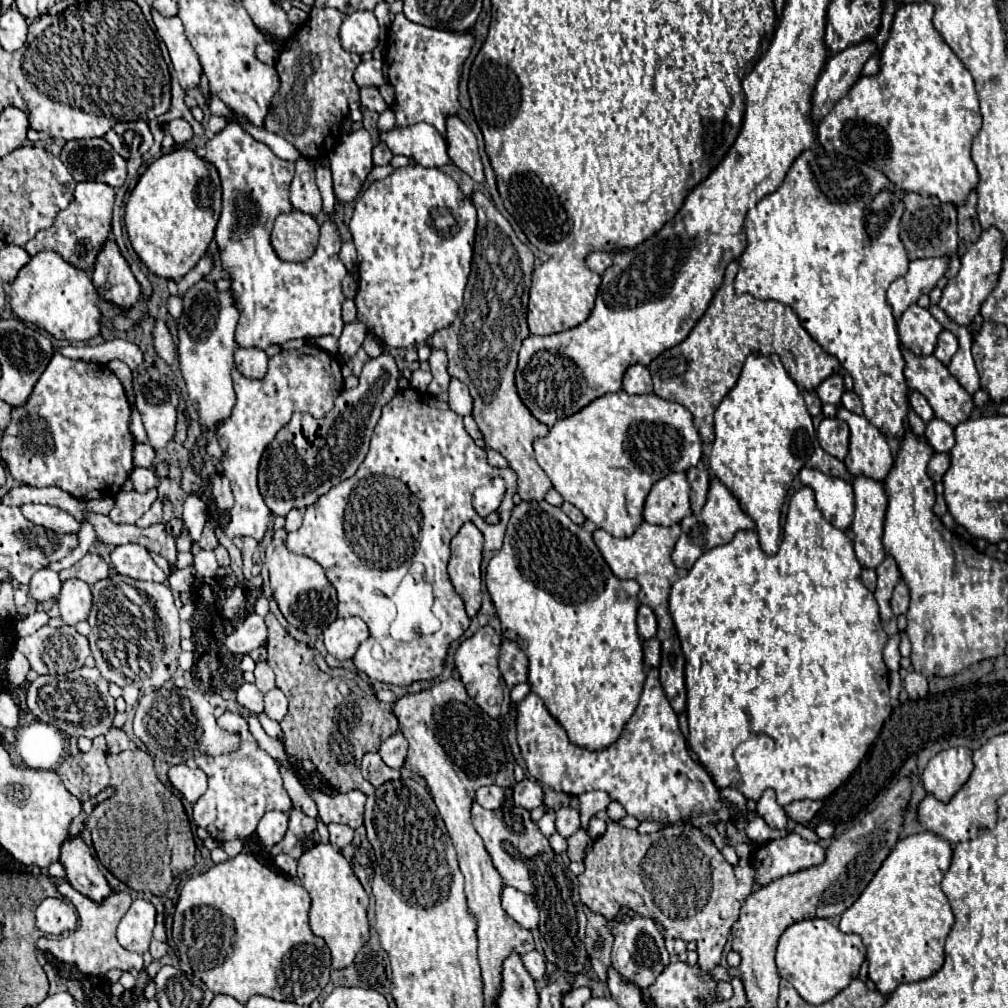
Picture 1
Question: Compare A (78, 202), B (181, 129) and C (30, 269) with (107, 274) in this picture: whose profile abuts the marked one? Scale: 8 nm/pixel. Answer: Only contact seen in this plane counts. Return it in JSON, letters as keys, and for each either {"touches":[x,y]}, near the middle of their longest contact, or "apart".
{"A":{"touches":[96,255]},"B":"apart","C":{"touches":[94,286]}}

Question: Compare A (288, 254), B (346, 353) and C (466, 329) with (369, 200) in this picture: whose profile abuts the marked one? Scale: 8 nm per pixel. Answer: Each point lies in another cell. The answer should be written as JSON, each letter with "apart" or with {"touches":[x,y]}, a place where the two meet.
{"A":"apart","B":{"touches":[363,324]},"C":{"touches":[470,266]}}

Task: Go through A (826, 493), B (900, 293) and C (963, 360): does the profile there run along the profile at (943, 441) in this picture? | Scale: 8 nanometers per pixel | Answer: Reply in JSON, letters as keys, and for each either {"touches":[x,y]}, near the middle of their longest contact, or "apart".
{"A":"apart","B":"apart","C":"apart"}

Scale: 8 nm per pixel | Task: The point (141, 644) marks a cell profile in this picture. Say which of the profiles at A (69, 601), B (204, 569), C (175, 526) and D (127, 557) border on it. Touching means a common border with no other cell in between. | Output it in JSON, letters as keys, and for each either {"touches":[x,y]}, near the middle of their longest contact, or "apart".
{"A":{"touches":[92,602]},"B":"apart","C":"apart","D":{"touches":[139,579]}}

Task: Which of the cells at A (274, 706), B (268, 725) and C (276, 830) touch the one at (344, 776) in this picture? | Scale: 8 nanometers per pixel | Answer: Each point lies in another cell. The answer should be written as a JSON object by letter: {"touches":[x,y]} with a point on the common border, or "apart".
{"A":{"touches":[286,699]},"B":{"touches":[281,730]},"C":"apart"}

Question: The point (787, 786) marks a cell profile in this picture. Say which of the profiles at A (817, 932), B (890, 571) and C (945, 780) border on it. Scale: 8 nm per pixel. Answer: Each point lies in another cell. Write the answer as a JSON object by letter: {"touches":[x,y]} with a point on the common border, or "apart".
{"A":"apart","B":{"touches":[877,606]},"C":"apart"}

